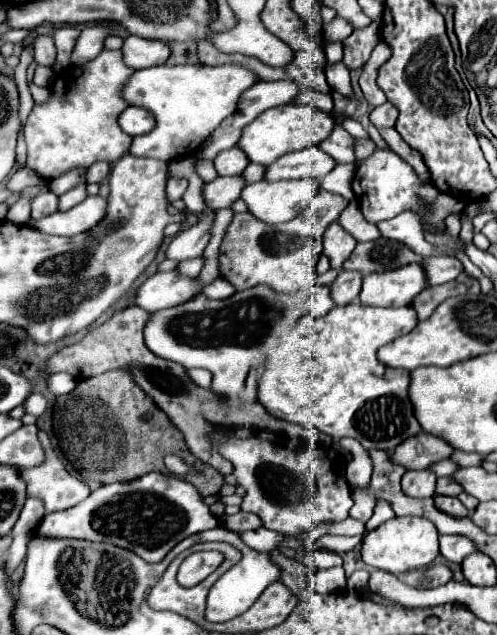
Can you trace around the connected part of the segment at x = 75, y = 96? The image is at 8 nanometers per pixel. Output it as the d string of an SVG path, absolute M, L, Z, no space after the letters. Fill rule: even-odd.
M103 49L93 61L83 67L71 67L59 73L53 81L53 95L47 103L35 105L25 123L27 167L55 179L73 167L89 167L95 161L115 163L127 153L131 137L117 125L117 115L129 105L121 99L121 87L133 73L123 59L121 51Z

